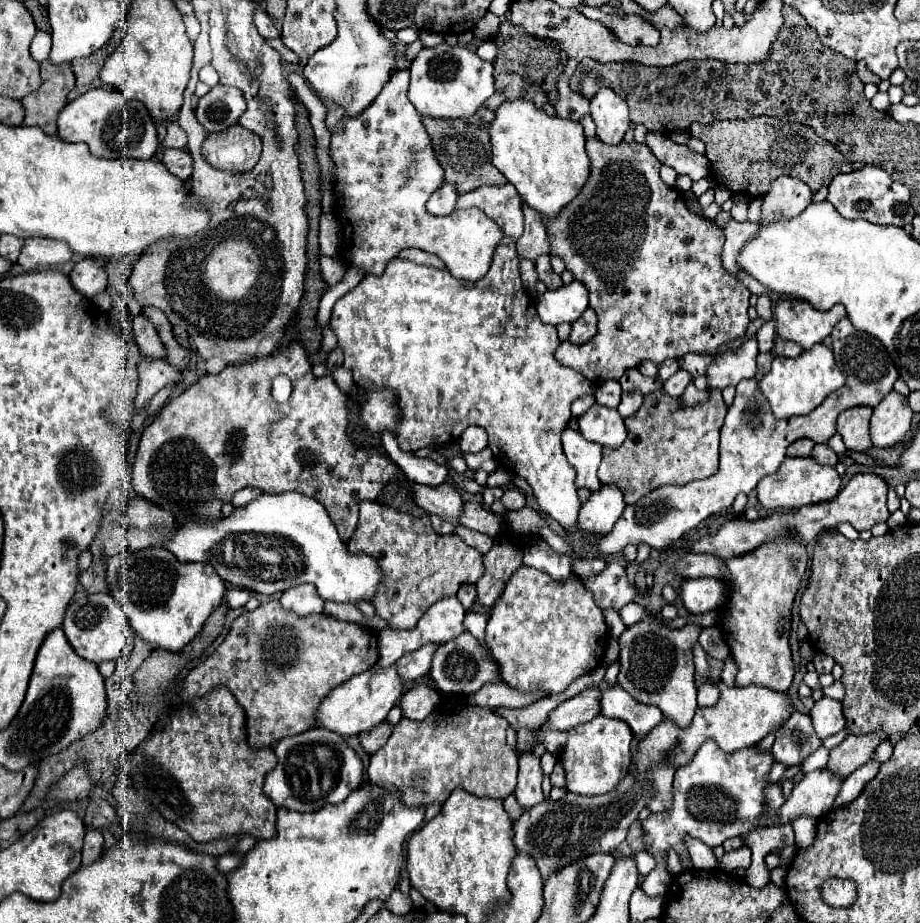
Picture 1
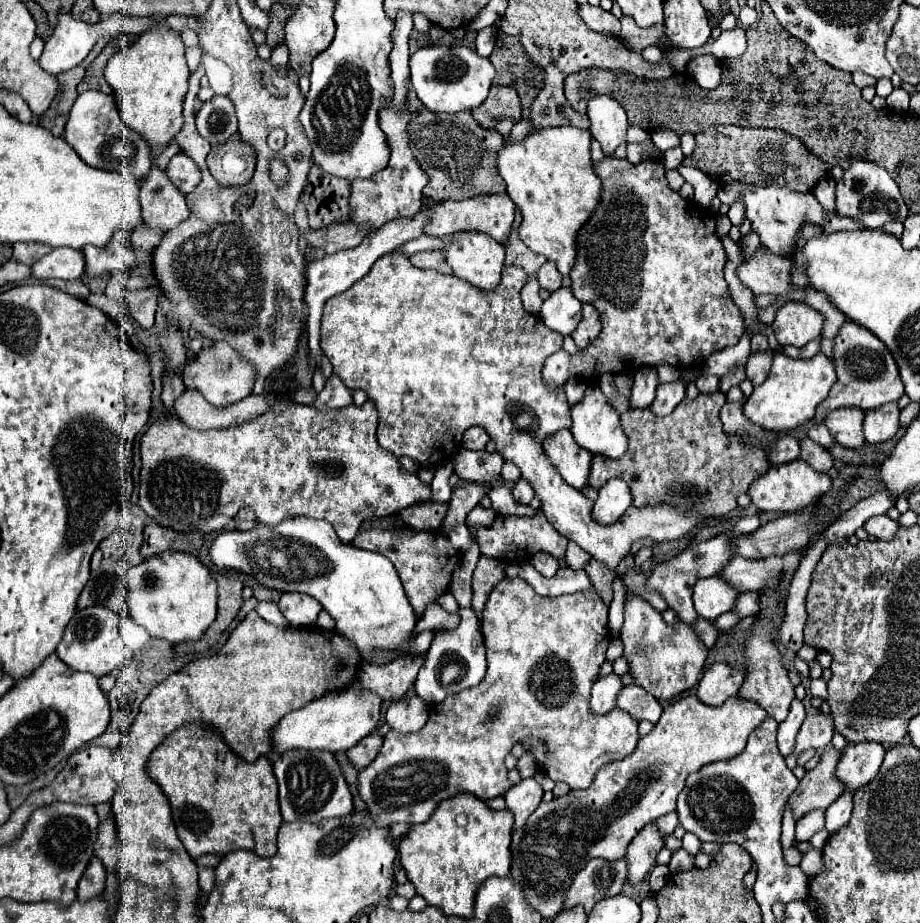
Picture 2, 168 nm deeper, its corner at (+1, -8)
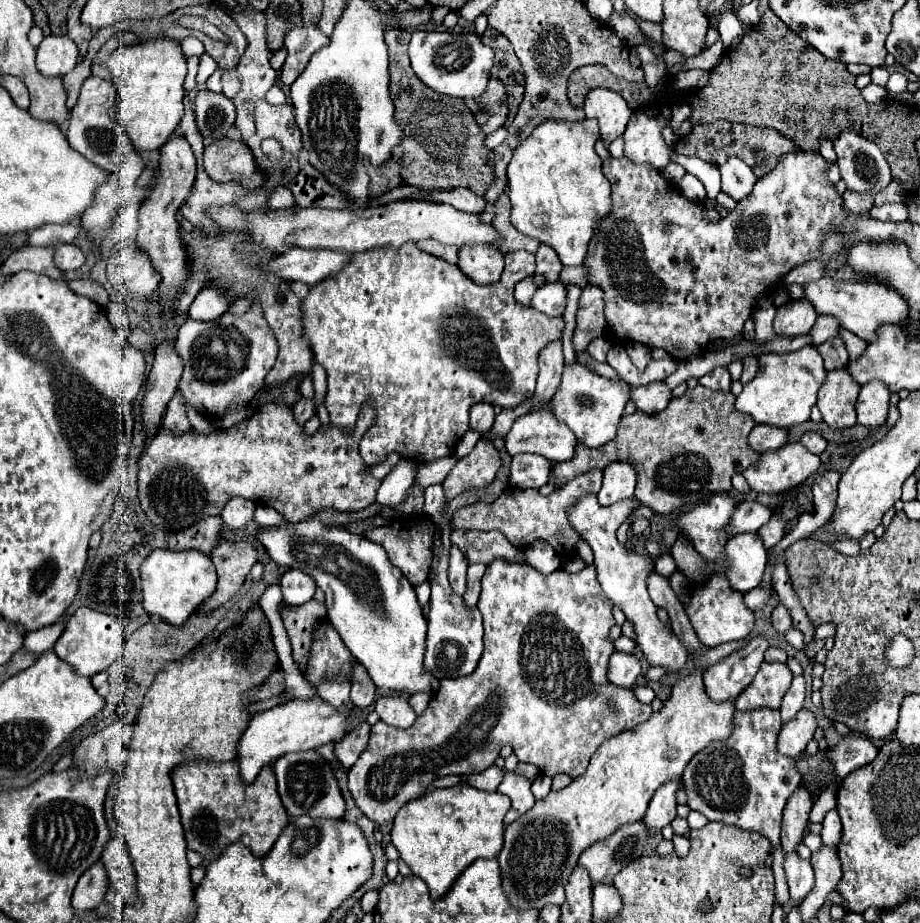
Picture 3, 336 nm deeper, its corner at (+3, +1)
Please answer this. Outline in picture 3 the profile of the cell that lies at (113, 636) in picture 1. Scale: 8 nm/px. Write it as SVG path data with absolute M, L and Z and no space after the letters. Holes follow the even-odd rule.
M79 608L73 616L69 616L67 626L59 640L53 646L53 652L67 662L71 668L75 668L81 676L93 676L97 672L107 670L121 654L123 654L123 622L117 620L111 614L103 614L91 608Z

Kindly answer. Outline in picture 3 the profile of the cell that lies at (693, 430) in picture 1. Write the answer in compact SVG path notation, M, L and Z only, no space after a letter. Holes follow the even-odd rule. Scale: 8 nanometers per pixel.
M699 384L681 398L673 398L669 406L655 416L643 412L625 416L619 422L613 442L601 448L577 444L575 456L569 462L553 464L555 484L563 486L567 480L593 468L603 470L611 462L629 462L639 474L635 498L659 514L671 514L685 506L693 508L717 492L729 492L731 476L759 460L759 454L747 444L755 422L749 414L735 410L733 400L731 390L721 392Z

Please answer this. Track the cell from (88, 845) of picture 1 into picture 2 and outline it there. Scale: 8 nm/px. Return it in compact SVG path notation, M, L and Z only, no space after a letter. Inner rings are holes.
M93 857L91 863L87 865L87 871L83 873L79 885L77 885L77 897L79 899L91 899L99 893L103 893L105 883L105 867L99 857Z

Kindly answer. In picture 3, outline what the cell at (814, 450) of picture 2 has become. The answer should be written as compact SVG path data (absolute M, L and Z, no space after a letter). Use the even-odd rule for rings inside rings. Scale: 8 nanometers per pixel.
M807 432L807 434L803 434L801 436L801 442L807 446L807 450L811 450L813 454L821 454L823 450L825 450L825 446L827 446L827 442L823 440L823 436L821 434L817 434L817 432Z

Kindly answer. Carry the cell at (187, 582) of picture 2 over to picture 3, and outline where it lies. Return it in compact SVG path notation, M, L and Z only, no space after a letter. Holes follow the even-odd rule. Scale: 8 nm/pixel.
M153 550L141 566L143 608L149 614L161 616L171 624L183 624L197 606L213 594L217 586L217 572L209 556L199 550Z

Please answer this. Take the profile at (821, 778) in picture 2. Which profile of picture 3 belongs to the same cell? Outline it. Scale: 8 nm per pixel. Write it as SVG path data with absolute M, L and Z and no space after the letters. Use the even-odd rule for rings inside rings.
M799 786L791 794L791 798L789 798L789 802L787 802L785 810L783 810L781 846L783 846L785 854L787 852L795 852L799 842L803 840L803 832L805 832L805 828L809 824L811 804L813 804L811 796L809 796L809 792L803 786Z

